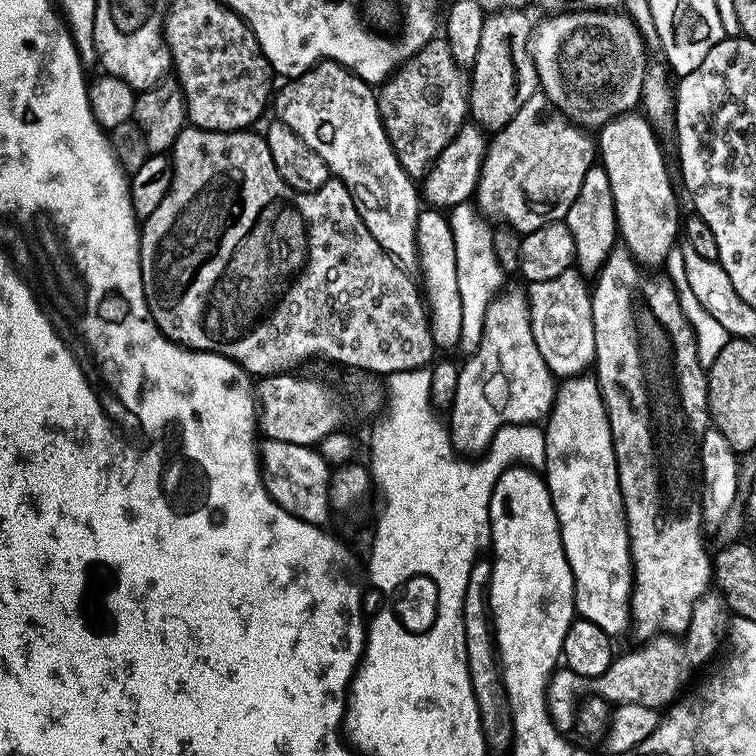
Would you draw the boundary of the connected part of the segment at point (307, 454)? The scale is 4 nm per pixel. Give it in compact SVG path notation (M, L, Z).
M265 439L259 445L260 466L264 474L264 484L268 493L291 516L297 516L307 524L327 525L330 501L328 485L330 483L330 465L323 459L319 451L307 444L294 442L278 442Z

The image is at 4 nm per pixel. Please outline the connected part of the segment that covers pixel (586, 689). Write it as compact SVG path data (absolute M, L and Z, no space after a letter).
M705 594L694 606L690 626L682 634L661 634L645 640L633 652L624 652L613 659L612 664L602 674L583 676L574 674L566 666L557 667L553 672L546 690L546 706L554 726L559 732L571 733L576 727L576 709L580 707L583 697L600 696L615 706L617 704L637 704L650 706L657 710L669 707L689 687L688 679L711 658L716 647L721 647L722 632L720 627L727 625L730 616L726 611L726 600L723 595Z

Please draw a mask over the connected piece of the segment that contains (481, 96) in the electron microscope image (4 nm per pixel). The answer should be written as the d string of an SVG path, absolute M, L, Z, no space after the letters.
M501 8L484 18L478 54L470 65L468 110L471 119L488 134L501 132L540 88L536 64L532 61L534 20L526 13L518 8Z

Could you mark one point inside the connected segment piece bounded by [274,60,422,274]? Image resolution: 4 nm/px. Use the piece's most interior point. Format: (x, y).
(332, 110)

